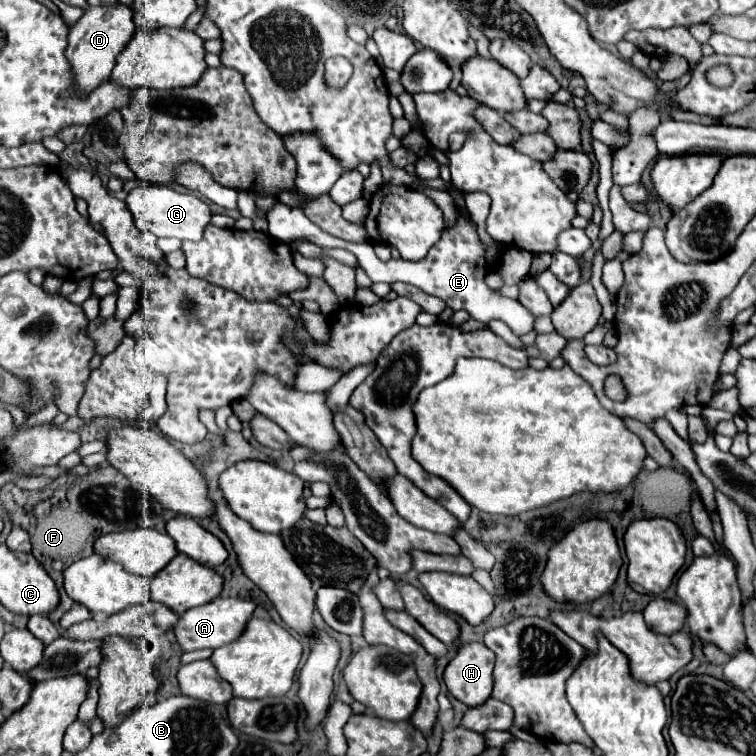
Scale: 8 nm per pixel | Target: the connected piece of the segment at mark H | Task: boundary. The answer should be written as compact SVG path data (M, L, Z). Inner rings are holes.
M466 643L444 671L450 693L468 707L482 705L492 695L494 653L484 643Z

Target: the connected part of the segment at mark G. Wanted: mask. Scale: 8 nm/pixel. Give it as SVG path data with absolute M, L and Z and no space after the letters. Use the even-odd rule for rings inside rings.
M144 185L130 191L126 197L128 209L134 215L134 223L140 231L154 233L156 237L178 237L182 241L200 241L204 229L212 221L212 211L208 203L190 193L178 193L164 185Z

